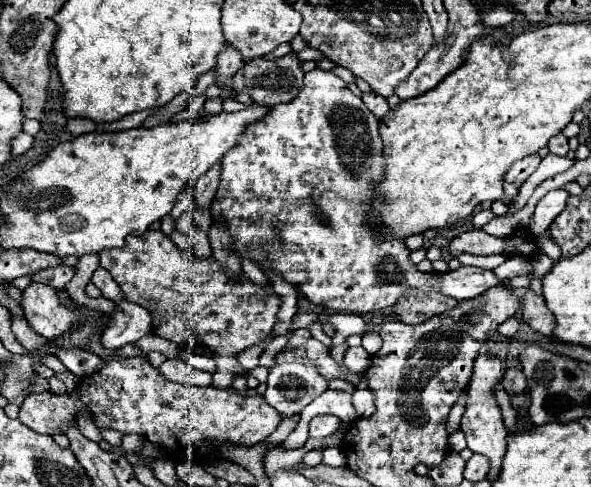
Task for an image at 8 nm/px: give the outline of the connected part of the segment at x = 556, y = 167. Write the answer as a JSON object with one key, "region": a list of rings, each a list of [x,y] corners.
{"region":[[[549,153],[549,155],[541,161],[541,165],[537,167],[537,171],[535,171],[535,173],[533,173],[533,175],[521,185],[519,195],[517,195],[517,205],[515,205],[515,207],[509,207],[509,213],[515,213],[515,211],[523,209],[525,203],[527,203],[527,199],[531,197],[533,189],[535,189],[539,183],[543,183],[545,179],[549,179],[549,177],[553,177],[553,175],[557,175],[557,173],[567,171],[573,163],[575,163],[573,159],[557,157],[557,155],[551,155],[551,153]]]}

